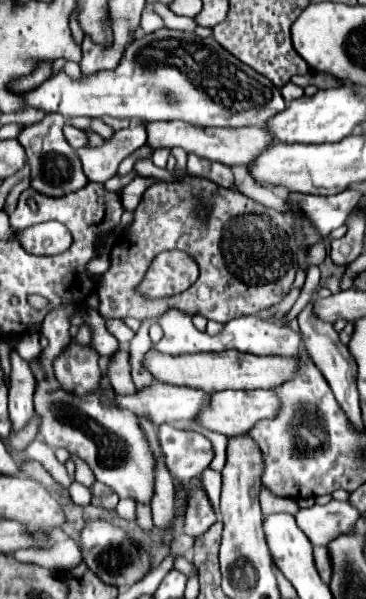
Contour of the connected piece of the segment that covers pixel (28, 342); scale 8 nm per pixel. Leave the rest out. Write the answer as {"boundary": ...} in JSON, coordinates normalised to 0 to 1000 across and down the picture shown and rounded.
{"boundary":[[[98,551],[71,554],[71,558],[60,561],[60,568],[55,568],[55,574],[44,578],[44,588],[49,588],[71,604],[93,604],[93,601],[109,594],[109,588],[115,588],[115,578],[109,578],[109,571],[104,571],[104,554],[98,554]]]}

